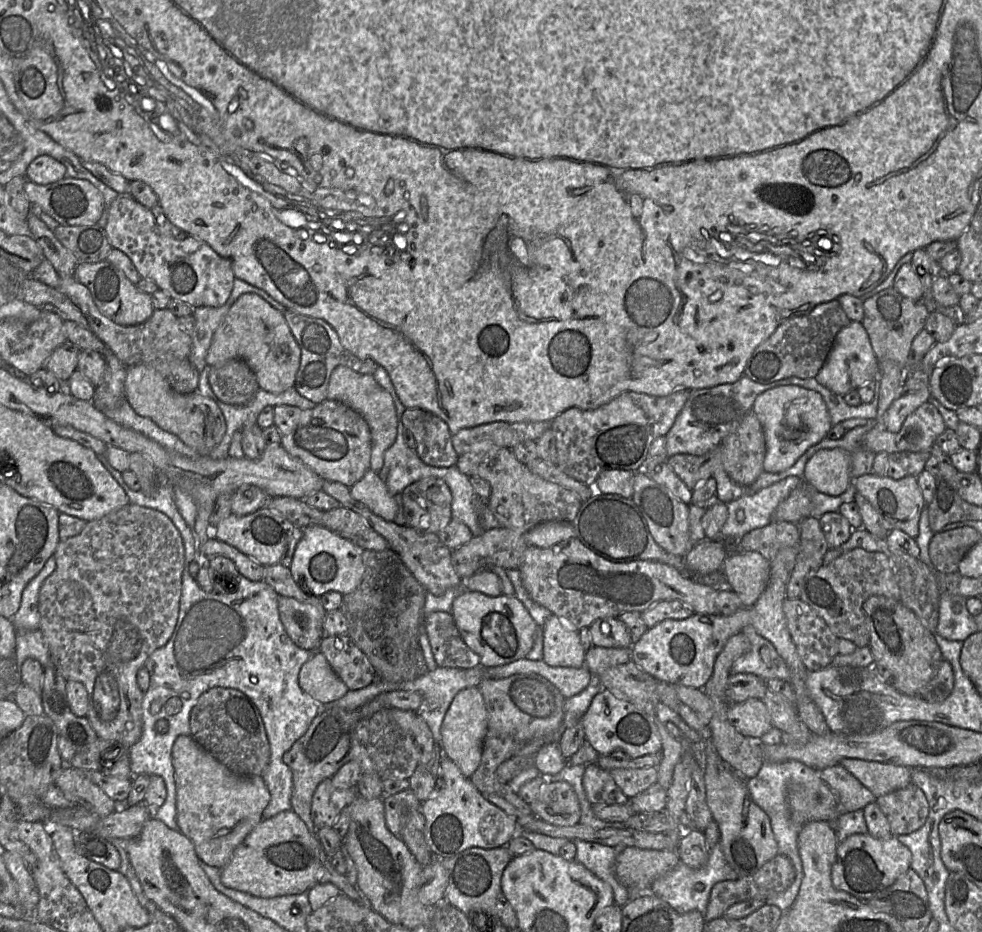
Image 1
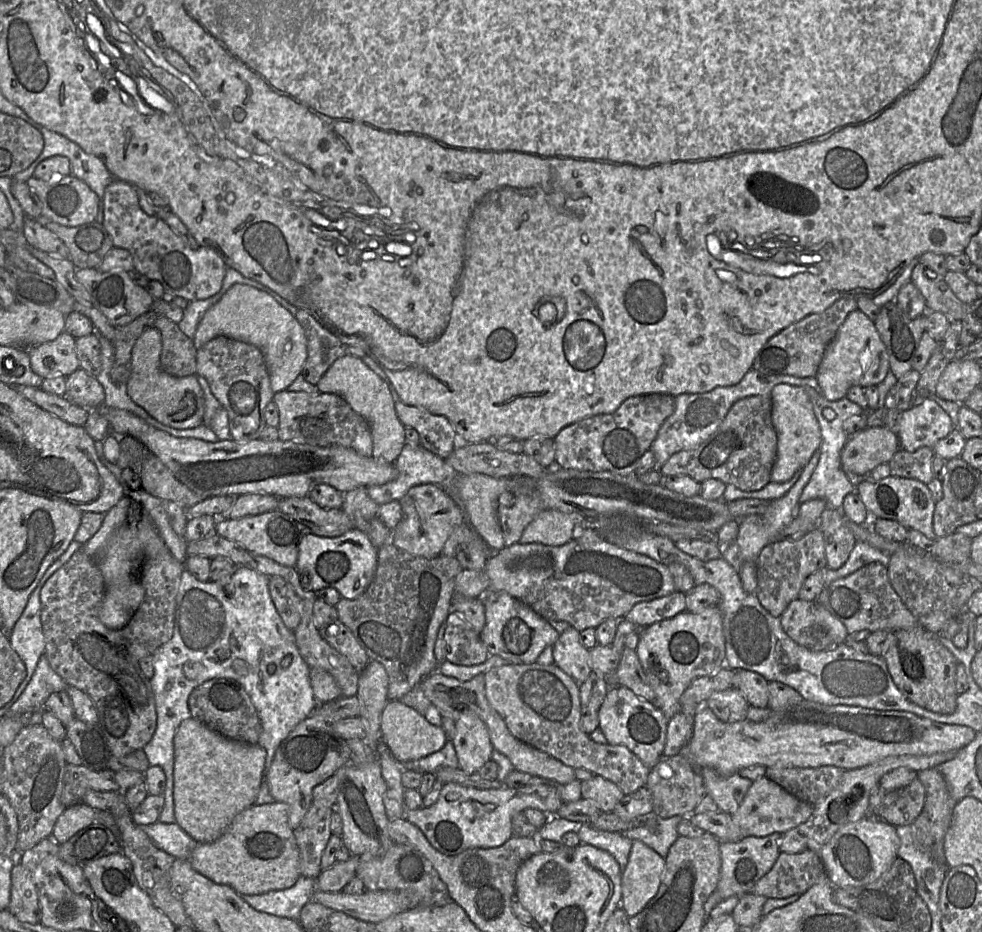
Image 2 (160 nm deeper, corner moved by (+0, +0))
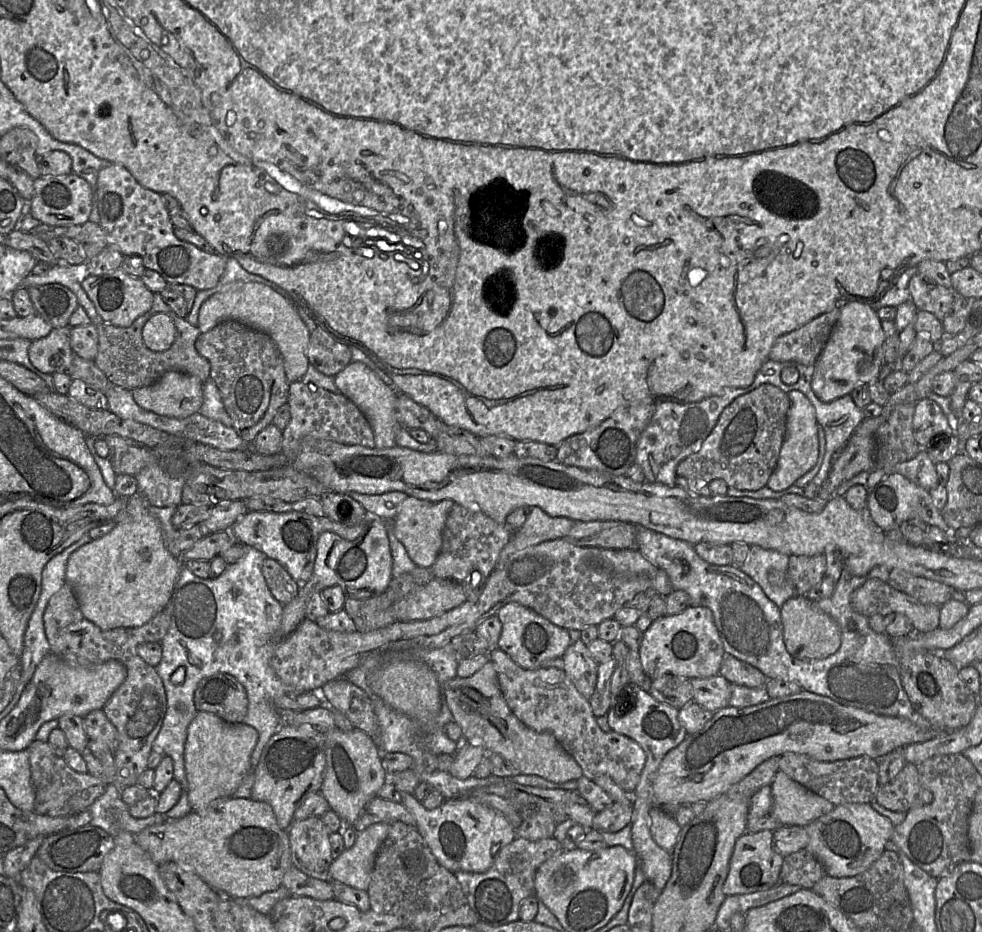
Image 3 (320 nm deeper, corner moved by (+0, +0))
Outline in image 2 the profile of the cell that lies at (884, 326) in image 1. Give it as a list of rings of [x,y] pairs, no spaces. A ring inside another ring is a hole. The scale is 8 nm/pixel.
[[[892,301],[880,308],[874,325],[886,347],[889,370],[899,379],[912,370],[912,362],[926,328],[925,313],[912,319],[896,301]]]

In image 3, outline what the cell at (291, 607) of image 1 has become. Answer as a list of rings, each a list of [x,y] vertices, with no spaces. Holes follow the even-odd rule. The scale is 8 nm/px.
[[[266,557],[262,573],[271,594],[282,605],[289,603],[298,594],[300,582],[295,581],[277,560]]]

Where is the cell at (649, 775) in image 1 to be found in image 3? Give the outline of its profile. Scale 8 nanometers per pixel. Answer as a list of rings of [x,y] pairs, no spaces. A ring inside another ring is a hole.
[[[499,648],[490,650],[488,655],[496,670],[499,686],[507,705],[523,724],[536,732],[553,734],[566,752],[580,765],[586,778],[593,781],[599,776],[608,776],[626,793],[633,795],[646,763],[646,754],[643,748],[625,735],[615,731],[604,732],[597,724],[597,718],[592,712],[589,701],[576,689],[563,669],[540,667],[526,670],[517,665],[509,655]]]

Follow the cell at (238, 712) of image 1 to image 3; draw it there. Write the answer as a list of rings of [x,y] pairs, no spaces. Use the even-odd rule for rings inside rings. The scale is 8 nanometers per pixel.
[[[226,673],[202,679],[194,693],[194,704],[198,711],[213,713],[229,723],[243,723],[248,711],[245,688]]]

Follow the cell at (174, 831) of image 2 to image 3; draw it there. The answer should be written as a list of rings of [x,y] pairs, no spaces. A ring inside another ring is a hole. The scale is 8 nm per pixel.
[[[116,783],[107,784],[105,792],[89,807],[91,825],[102,828],[115,838],[121,831],[136,835],[149,826],[170,820],[159,813],[147,818],[134,818],[129,805],[121,799],[121,789]]]

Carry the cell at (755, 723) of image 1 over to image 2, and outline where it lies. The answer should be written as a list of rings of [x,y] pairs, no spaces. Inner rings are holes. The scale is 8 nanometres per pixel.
[[[737,688],[714,692],[705,702],[723,722],[731,723],[747,719],[749,703]]]

